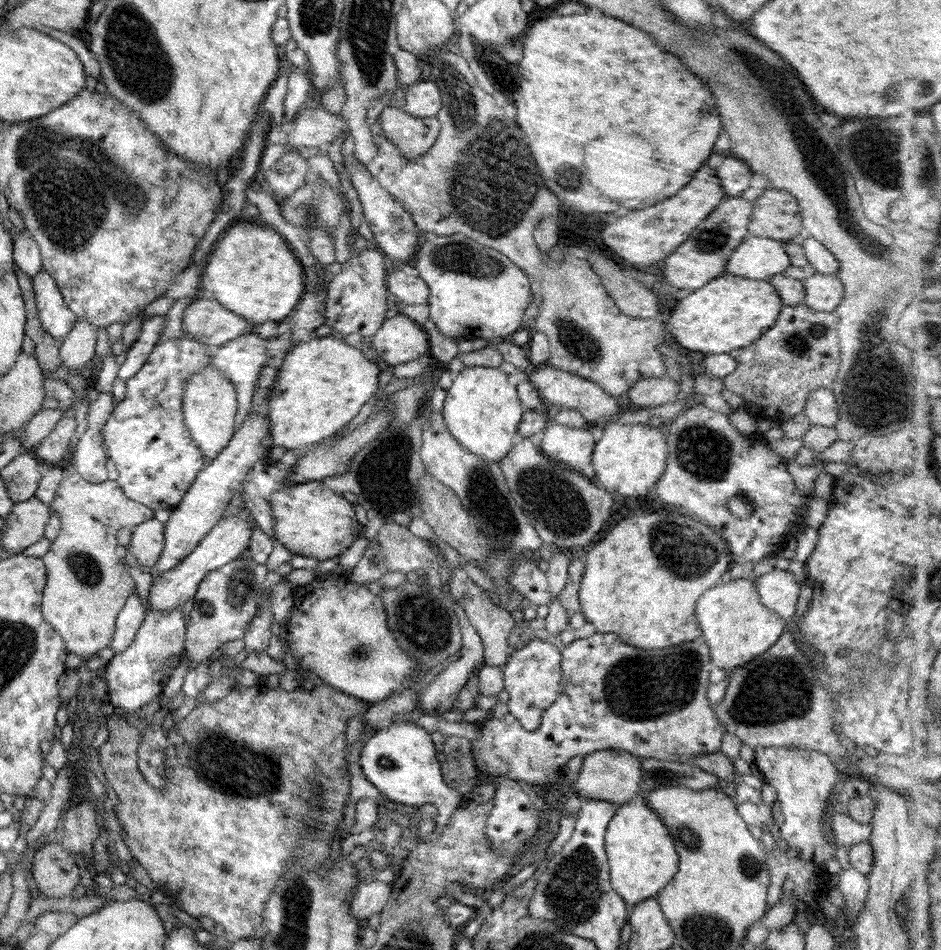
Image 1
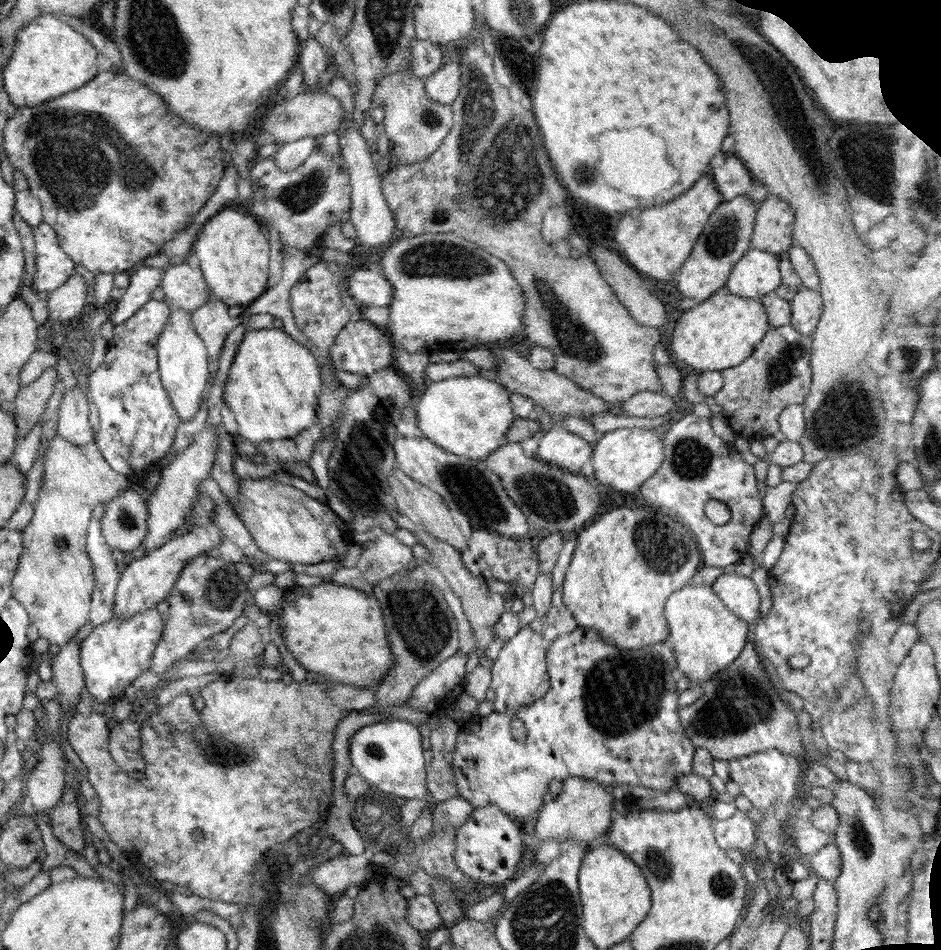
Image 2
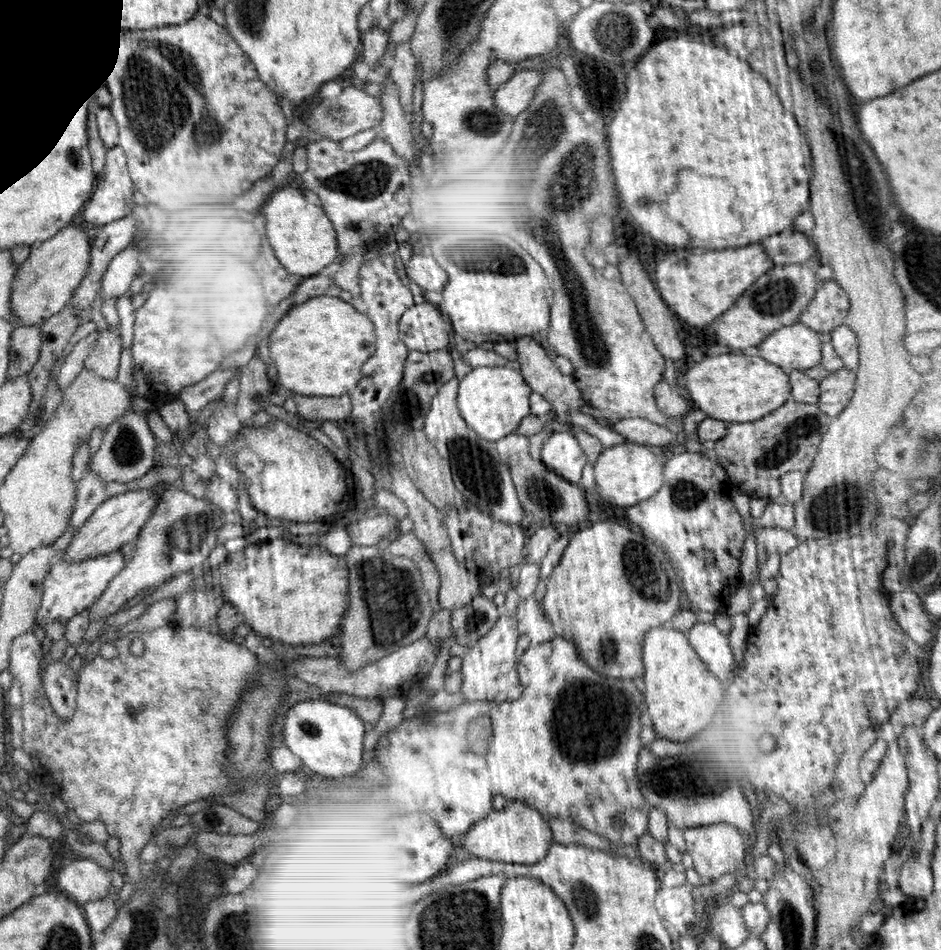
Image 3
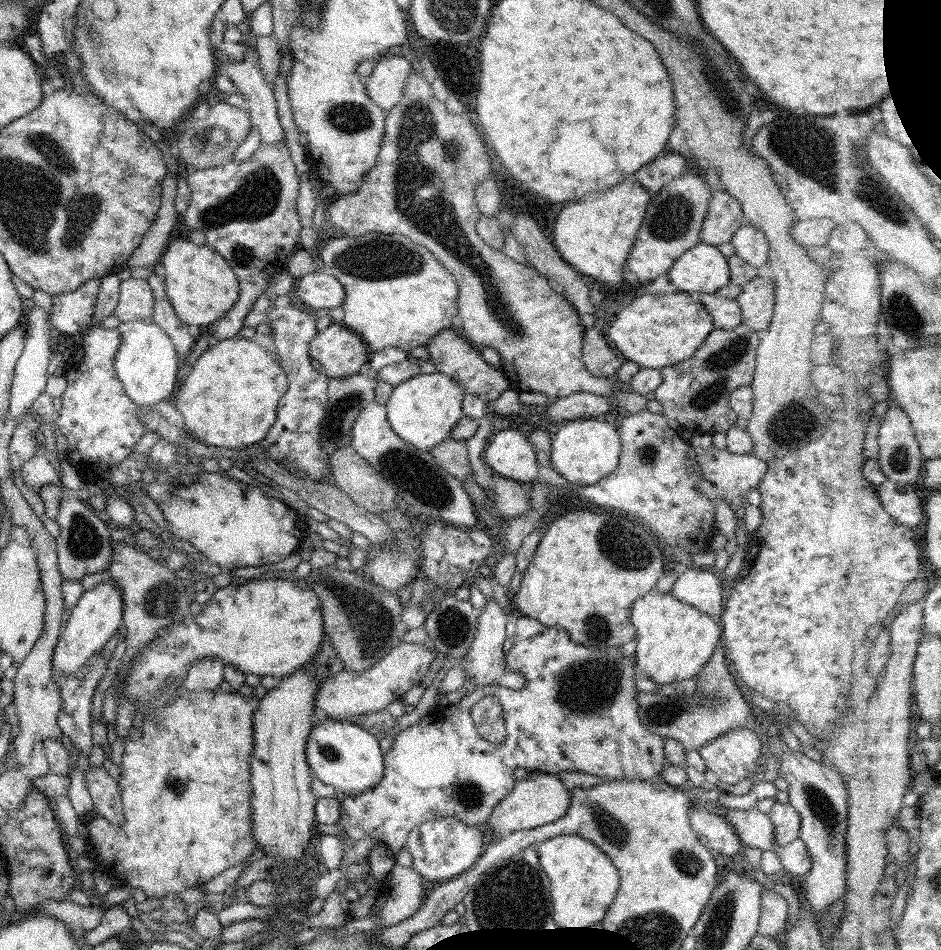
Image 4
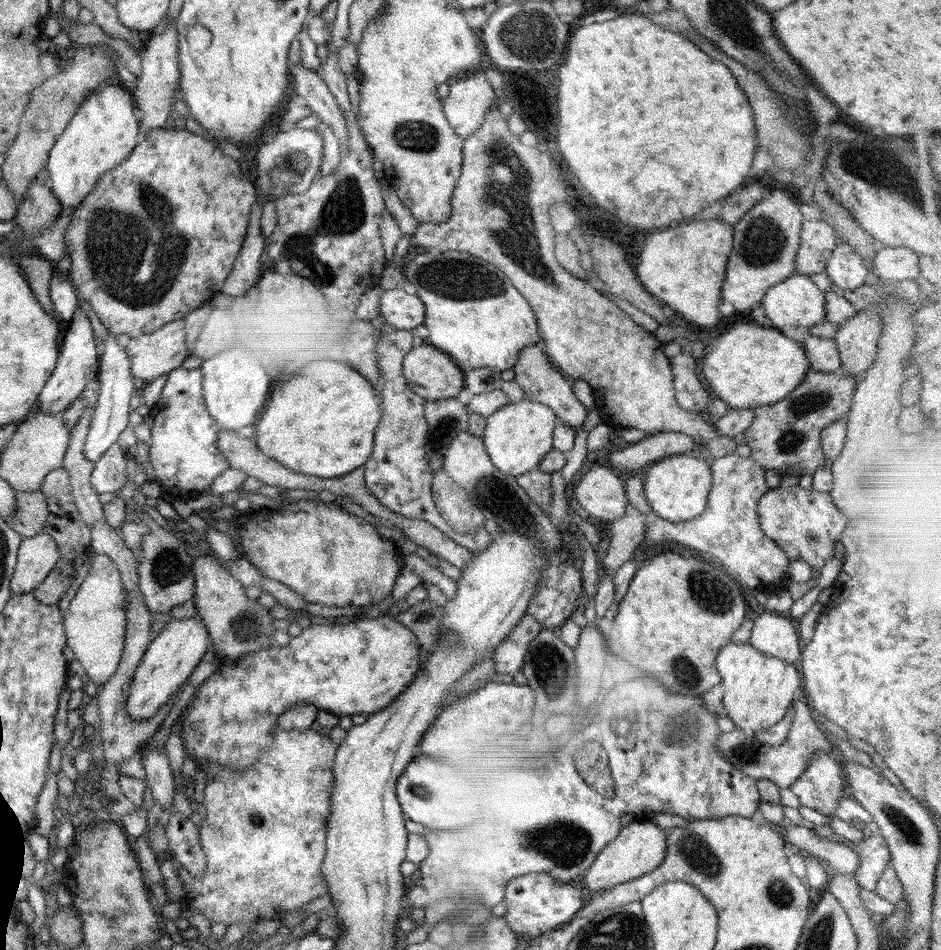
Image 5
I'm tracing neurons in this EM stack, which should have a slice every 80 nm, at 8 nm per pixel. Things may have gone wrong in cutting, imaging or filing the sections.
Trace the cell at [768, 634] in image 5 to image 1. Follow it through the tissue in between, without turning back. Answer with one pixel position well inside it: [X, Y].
[778, 589]

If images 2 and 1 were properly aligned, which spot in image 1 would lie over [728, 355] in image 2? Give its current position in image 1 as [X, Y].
[733, 339]

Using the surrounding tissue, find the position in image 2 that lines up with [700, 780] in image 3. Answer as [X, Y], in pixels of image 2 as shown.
[736, 712]

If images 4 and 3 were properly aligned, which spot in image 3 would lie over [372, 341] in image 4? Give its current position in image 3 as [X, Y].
[458, 326]

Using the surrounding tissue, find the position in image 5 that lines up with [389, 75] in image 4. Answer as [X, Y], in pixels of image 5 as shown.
[462, 98]

